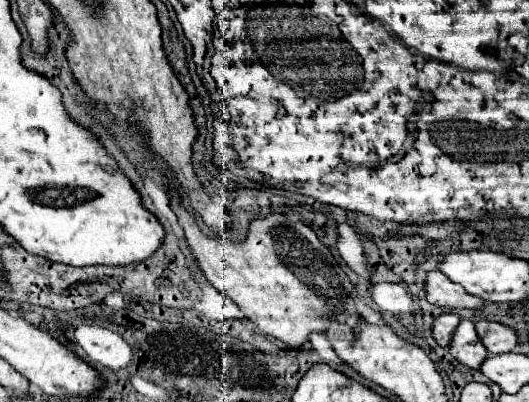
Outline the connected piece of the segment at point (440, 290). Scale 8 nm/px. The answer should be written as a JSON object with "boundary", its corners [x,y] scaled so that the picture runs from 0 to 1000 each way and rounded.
{"boundary":[[[820,672],[805,687],[805,741],[813,756],[843,766],[907,771],[915,761],[915,746],[907,746],[904,736],[885,736],[877,716],[847,697],[847,687],[839,687],[832,672]]]}

